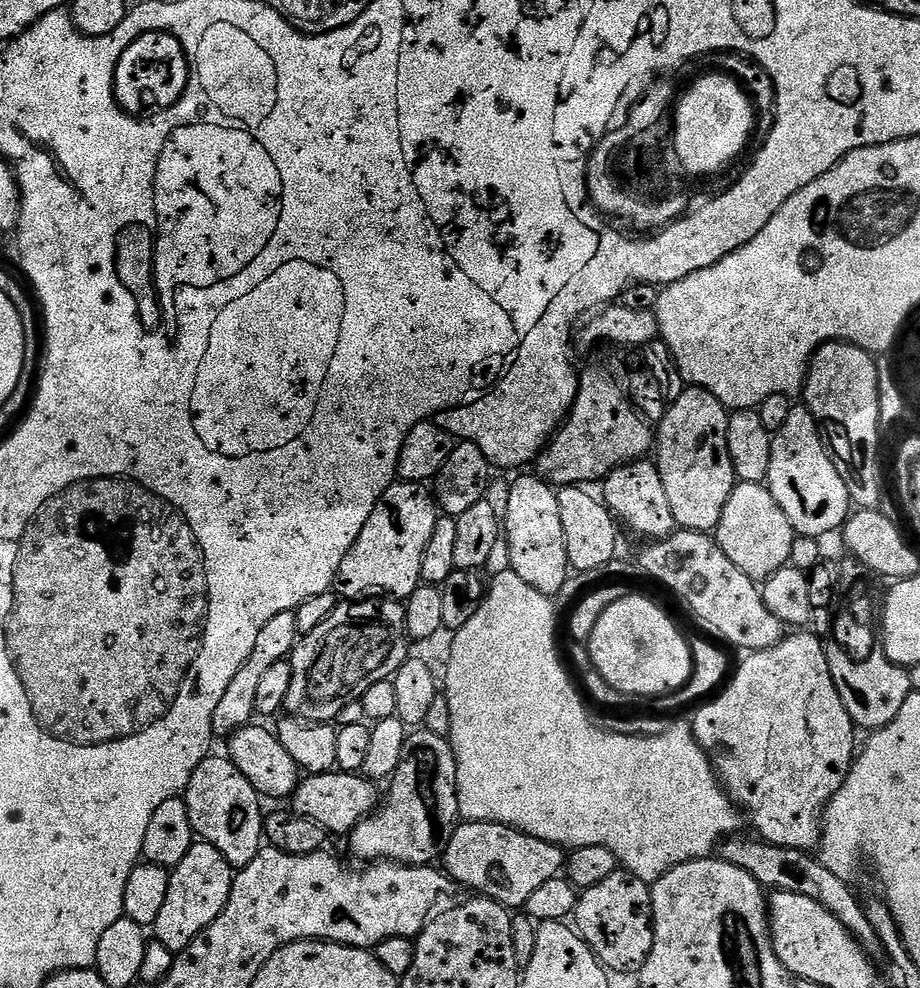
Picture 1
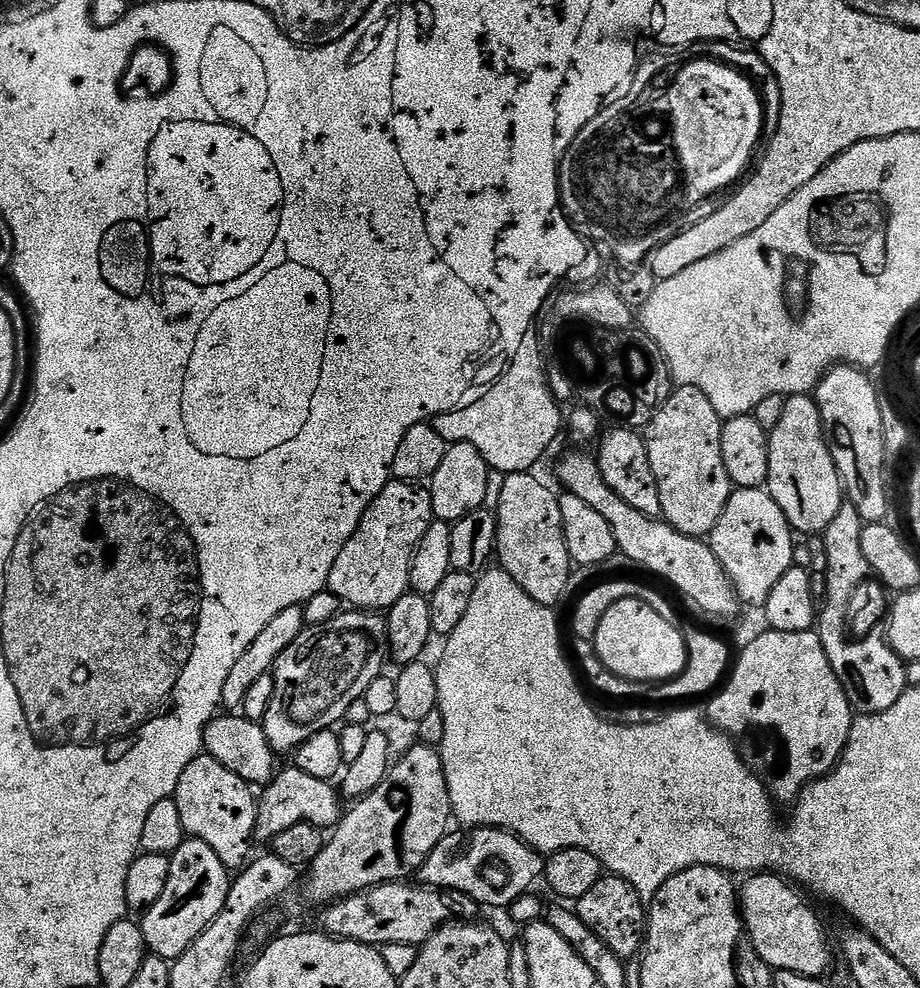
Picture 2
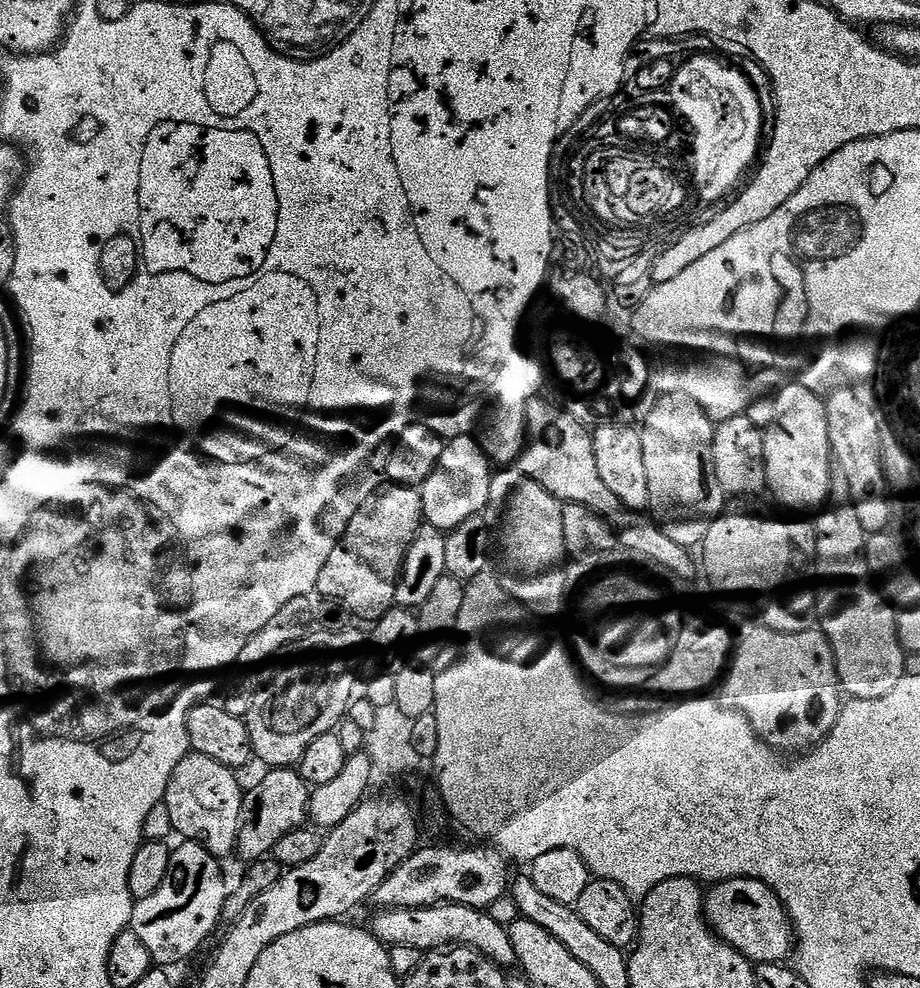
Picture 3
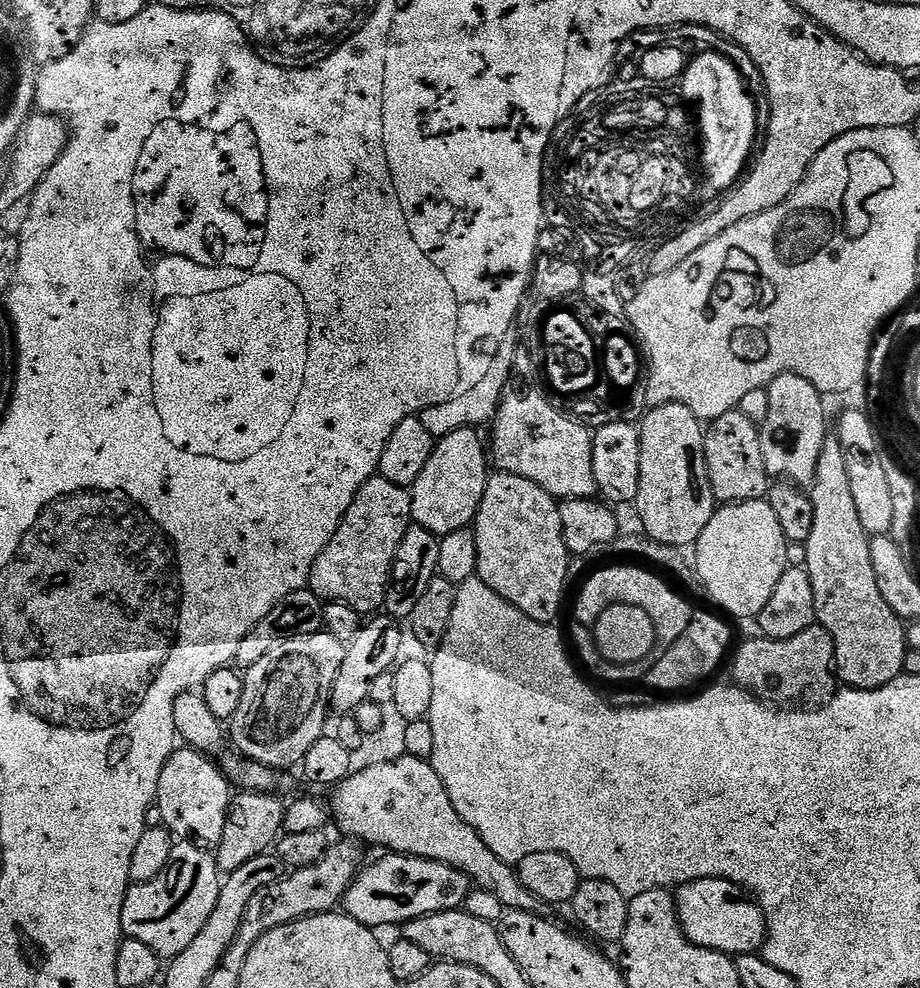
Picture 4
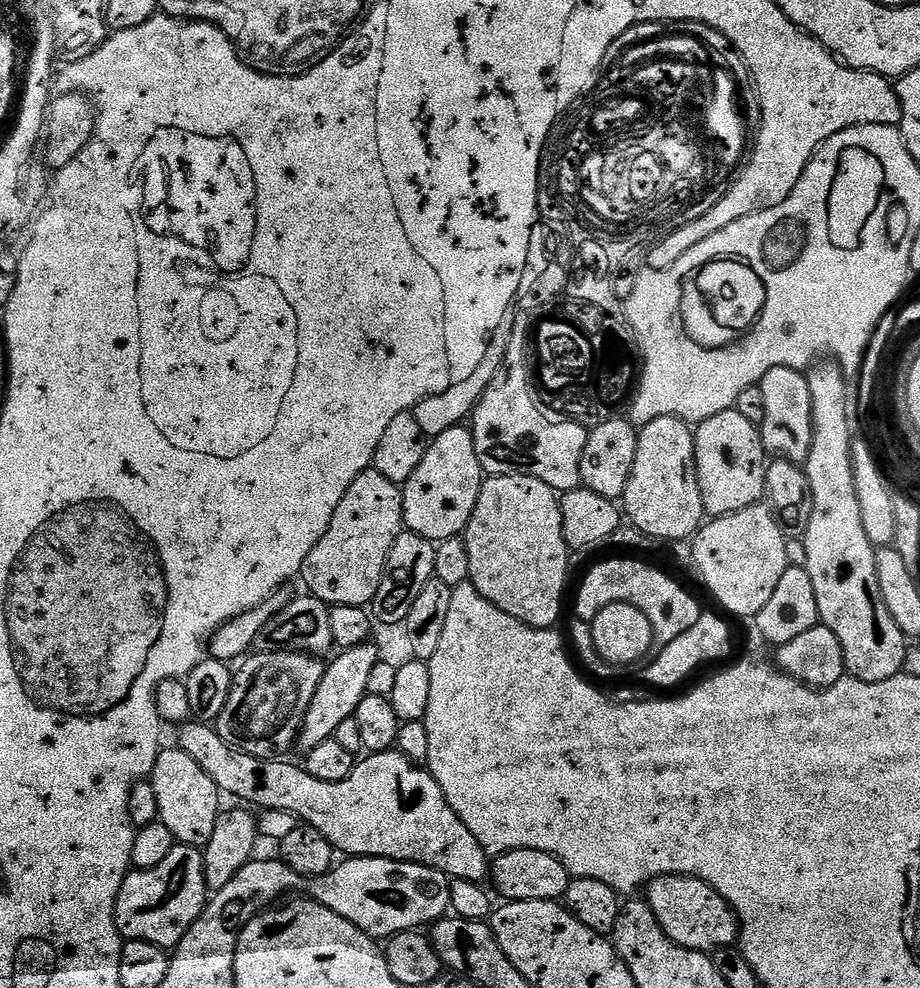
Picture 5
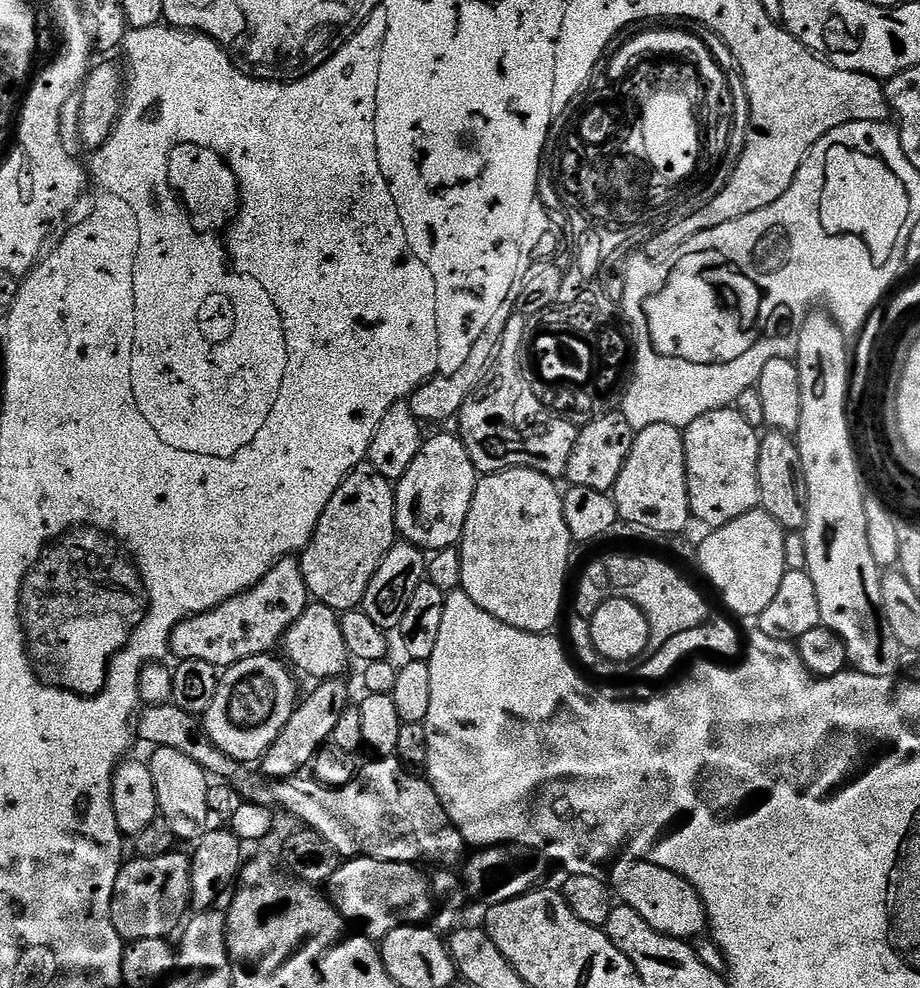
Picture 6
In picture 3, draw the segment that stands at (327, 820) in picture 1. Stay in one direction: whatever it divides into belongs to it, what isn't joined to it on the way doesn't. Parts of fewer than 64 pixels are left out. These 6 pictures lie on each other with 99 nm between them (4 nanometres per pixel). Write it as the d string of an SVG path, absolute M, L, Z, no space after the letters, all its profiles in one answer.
M273 768L265 771L265 776L244 794L246 819L240 825L236 839L235 855L245 862L261 861L278 846L278 841L290 834L290 830L305 827L308 820L309 785L292 768Z

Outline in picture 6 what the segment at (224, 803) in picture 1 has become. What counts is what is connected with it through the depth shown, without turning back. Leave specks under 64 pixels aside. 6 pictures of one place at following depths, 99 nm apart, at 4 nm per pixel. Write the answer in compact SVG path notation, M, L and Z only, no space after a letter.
M156 748L153 753L152 760L149 759L147 765L154 778L159 815L170 822L170 830L174 830L177 841L199 841L206 828L204 823L208 820L208 773L202 766L198 766L198 762L194 762L194 758L186 758L186 754L178 750Z

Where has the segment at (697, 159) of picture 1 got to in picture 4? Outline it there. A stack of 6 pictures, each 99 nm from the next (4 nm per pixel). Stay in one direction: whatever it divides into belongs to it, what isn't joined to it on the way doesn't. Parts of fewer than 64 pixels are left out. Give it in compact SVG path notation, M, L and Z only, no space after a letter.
M714 50L692 65L685 88L689 96L701 104L712 181L726 190L731 189L743 175L752 156L750 152L758 124L756 106L735 66Z

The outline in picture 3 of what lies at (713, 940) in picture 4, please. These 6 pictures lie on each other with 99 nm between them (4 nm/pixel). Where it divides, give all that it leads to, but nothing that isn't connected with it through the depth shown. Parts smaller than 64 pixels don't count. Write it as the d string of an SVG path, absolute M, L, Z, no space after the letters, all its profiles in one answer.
M734 878L733 880L721 880L720 883L711 885L704 897L704 919L708 921L708 927L727 942L738 954L742 954L753 965L757 964L784 964L794 952L794 933L792 921L788 919L788 912L782 906L778 894L766 886L766 882L754 878Z

